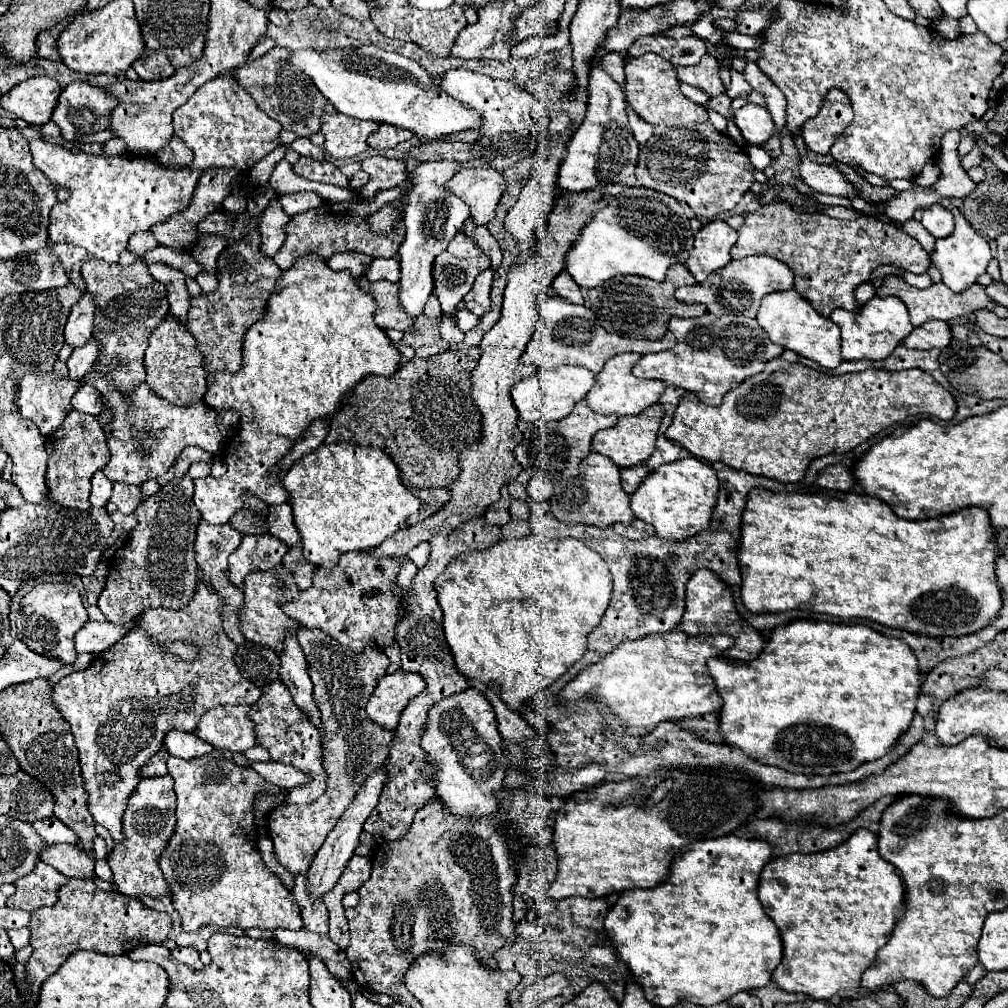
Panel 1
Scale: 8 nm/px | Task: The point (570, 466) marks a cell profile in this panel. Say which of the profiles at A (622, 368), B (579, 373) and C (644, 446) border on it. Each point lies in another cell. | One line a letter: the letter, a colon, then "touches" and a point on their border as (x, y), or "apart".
A: touches (598, 412)
B: touches (567, 414)
C: touches (601, 430)

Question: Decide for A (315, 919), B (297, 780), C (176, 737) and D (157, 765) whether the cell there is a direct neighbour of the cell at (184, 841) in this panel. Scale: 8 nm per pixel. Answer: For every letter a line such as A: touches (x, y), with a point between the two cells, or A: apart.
A: touches (299, 908)
B: touches (267, 780)
C: touches (192, 759)
D: touches (166, 763)

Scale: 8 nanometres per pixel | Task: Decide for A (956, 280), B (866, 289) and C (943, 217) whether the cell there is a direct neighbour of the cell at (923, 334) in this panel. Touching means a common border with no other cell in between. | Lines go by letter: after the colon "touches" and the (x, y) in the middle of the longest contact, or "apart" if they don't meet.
A: apart
B: apart
C: apart

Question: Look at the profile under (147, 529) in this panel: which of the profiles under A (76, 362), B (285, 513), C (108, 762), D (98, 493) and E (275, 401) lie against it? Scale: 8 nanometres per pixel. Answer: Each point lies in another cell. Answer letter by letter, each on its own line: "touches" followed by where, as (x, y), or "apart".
A: apart
B: apart
C: touches (174, 609)
D: apart
E: touches (193, 501)

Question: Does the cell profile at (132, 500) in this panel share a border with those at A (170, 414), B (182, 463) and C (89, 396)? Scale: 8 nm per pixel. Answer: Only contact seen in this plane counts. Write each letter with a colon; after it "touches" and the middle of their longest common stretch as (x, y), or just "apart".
A: touches (126, 483)
B: apart
C: apart

